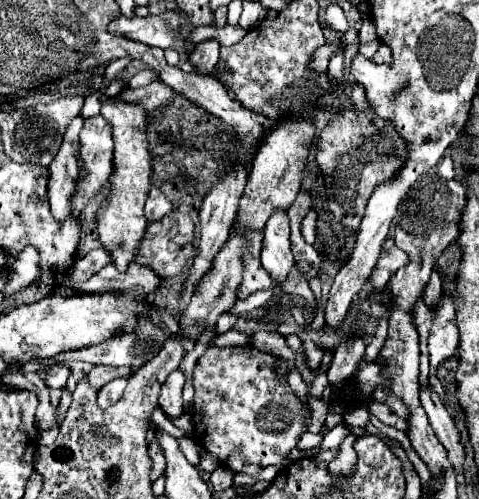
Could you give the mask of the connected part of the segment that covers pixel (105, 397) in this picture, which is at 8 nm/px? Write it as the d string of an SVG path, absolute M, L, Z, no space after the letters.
M115 378L115 380L111 380L109 384L105 384L105 386L99 390L97 404L105 410L105 408L113 406L115 402L119 402L121 396L123 396L125 384L127 384L127 378Z

